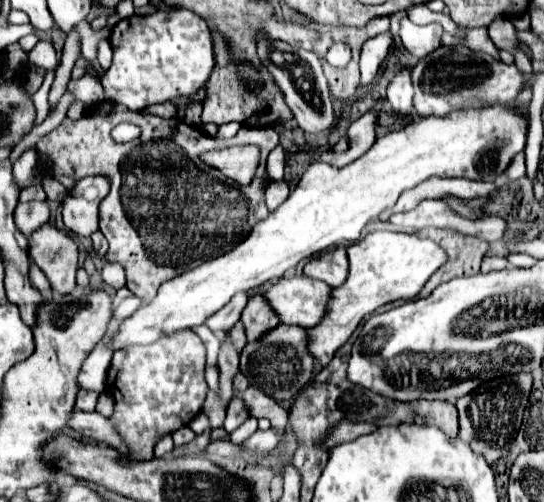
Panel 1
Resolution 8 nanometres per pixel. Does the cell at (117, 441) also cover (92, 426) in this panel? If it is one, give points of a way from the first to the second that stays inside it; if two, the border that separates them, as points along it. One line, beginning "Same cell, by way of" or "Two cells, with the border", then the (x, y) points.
Same cell, by way of (104, 430)

